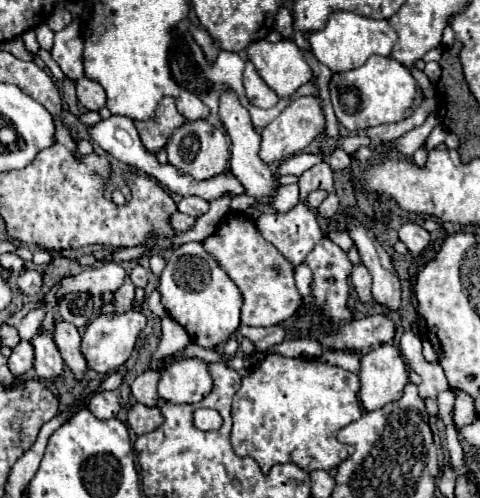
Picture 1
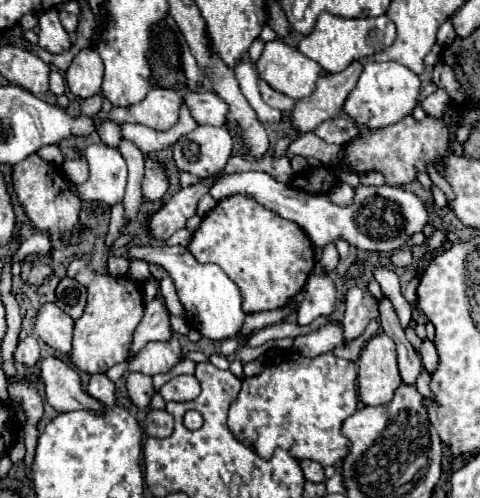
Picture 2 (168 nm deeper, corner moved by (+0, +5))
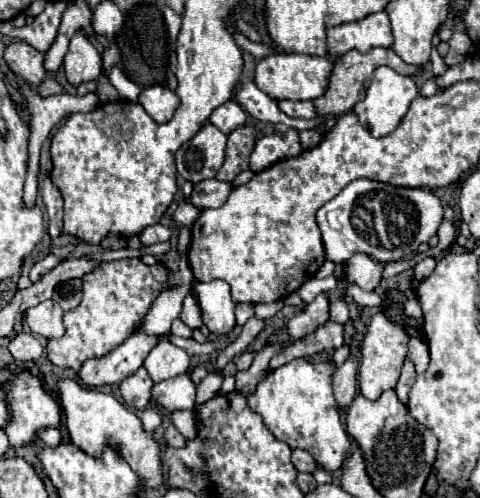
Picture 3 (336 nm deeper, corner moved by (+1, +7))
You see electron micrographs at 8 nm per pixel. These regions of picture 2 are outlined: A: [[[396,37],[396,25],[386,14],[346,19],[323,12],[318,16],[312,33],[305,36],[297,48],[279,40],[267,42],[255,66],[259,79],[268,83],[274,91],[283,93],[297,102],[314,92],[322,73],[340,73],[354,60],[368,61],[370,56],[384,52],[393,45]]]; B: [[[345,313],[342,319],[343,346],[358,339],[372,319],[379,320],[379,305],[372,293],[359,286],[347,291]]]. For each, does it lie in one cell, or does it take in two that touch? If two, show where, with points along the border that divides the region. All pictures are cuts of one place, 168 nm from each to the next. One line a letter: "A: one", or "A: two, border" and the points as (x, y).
A: two, border (297, 47), (303, 54), (311, 58), (323, 72)
B: one

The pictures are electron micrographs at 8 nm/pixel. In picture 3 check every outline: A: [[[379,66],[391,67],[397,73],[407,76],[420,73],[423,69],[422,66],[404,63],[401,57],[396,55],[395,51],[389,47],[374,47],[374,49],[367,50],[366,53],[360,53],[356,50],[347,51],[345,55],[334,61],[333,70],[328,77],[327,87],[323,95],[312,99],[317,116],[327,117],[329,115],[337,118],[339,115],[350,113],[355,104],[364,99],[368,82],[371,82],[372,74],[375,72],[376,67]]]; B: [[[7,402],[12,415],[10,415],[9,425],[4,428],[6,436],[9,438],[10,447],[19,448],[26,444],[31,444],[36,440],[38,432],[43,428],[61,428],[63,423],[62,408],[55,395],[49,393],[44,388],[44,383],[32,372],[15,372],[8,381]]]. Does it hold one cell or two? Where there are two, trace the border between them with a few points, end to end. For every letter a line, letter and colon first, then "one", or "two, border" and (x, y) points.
A: one
B: one

